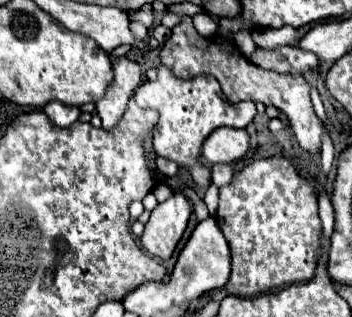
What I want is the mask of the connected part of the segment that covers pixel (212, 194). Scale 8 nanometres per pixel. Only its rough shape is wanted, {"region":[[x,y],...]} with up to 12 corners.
{"region":[[210,184],[204,196],[211,216],[218,208],[219,189]]}

